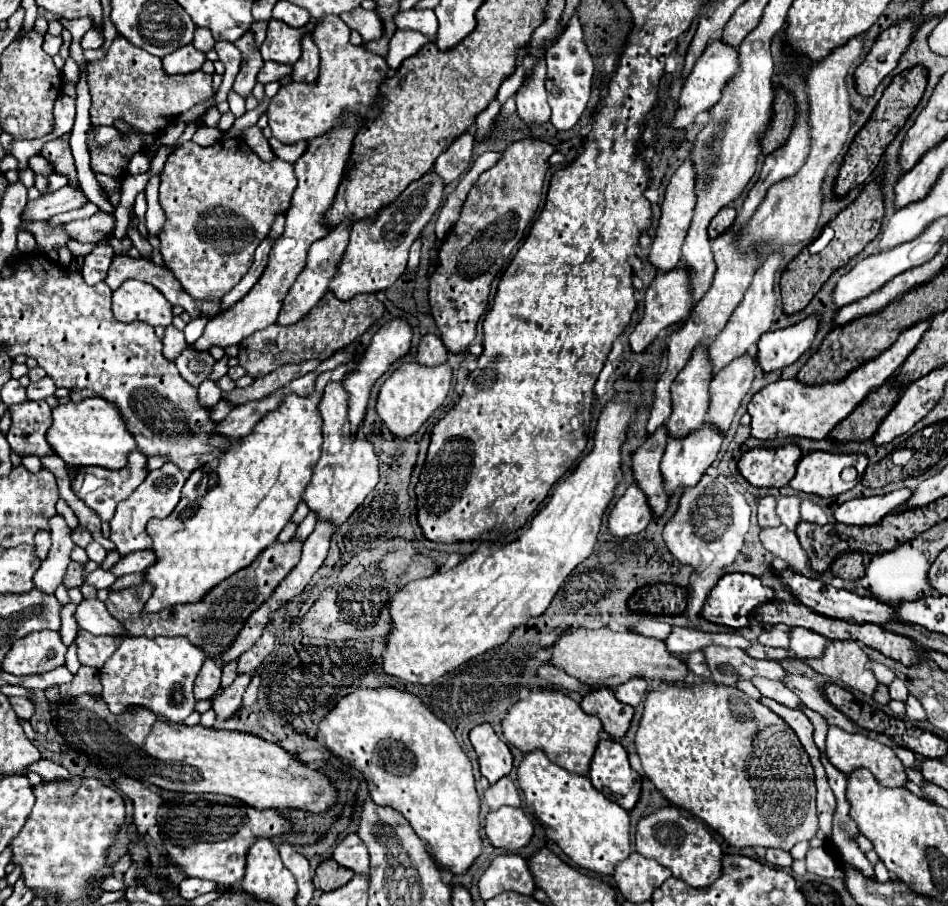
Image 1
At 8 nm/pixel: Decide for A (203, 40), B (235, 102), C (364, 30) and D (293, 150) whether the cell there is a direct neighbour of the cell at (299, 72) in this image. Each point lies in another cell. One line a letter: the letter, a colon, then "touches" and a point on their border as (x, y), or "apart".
A: apart
B: apart
C: apart
D: apart

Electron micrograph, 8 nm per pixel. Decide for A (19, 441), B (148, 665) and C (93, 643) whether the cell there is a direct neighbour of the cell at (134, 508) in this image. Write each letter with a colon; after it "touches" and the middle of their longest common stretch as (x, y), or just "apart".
A: apart
B: apart
C: apart

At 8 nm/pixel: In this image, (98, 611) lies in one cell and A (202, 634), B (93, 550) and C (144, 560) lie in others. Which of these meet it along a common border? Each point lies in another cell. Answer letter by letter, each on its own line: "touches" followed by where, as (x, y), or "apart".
A: touches (115, 619)
B: apart
C: apart

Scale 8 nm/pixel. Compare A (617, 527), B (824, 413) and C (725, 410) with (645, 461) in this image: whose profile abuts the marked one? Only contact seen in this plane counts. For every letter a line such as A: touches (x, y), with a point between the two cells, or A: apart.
A: touches (645, 498)
B: apart
C: apart

